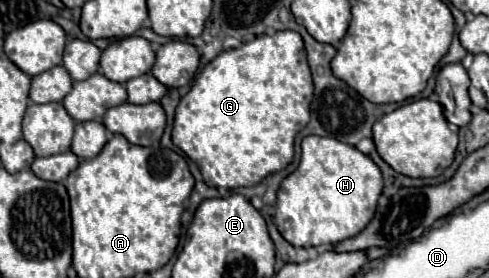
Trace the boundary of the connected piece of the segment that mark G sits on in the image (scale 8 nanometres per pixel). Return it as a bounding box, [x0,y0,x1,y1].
[173,30,313,190]

